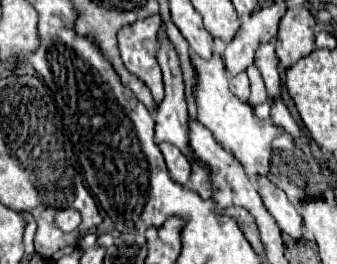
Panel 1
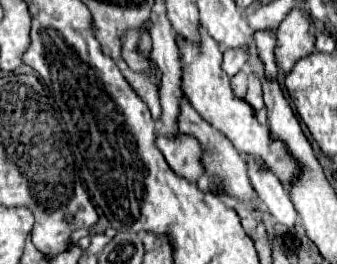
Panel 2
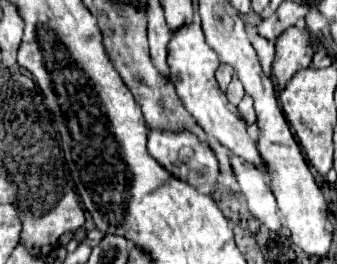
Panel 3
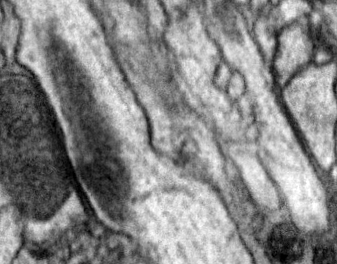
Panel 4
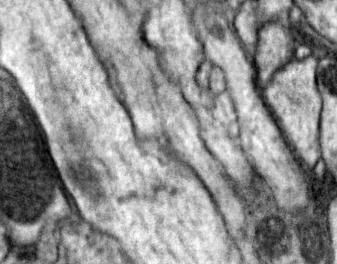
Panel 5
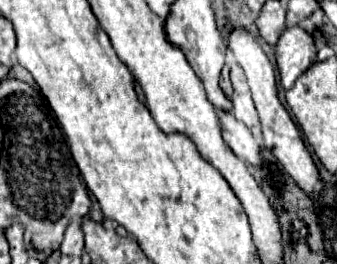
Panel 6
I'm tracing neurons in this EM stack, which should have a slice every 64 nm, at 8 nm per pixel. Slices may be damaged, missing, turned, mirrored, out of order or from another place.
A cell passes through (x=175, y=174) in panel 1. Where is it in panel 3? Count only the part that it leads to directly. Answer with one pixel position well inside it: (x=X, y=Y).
(x=187, y=159)

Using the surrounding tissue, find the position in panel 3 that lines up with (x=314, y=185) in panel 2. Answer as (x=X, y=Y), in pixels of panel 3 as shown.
(x=305, y=198)

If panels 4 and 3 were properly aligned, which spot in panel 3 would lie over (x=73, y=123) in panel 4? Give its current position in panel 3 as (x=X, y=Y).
(x=70, y=124)

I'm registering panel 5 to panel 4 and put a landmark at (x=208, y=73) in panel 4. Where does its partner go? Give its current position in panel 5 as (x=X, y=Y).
(x=190, y=70)

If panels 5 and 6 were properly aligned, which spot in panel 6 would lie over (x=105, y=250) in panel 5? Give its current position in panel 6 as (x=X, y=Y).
(x=130, y=252)

